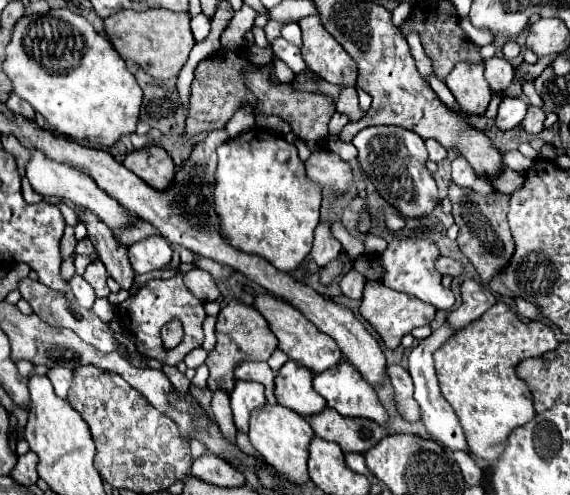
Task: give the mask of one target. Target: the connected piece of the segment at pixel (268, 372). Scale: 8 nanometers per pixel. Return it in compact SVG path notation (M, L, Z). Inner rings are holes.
M241 362L239 366L235 366L235 372L233 372L239 380L255 380L255 382L261 382L265 386L265 392L267 392L267 402L269 404L275 404L275 394L273 394L273 380L275 380L275 374L273 370L269 368L267 362Z

